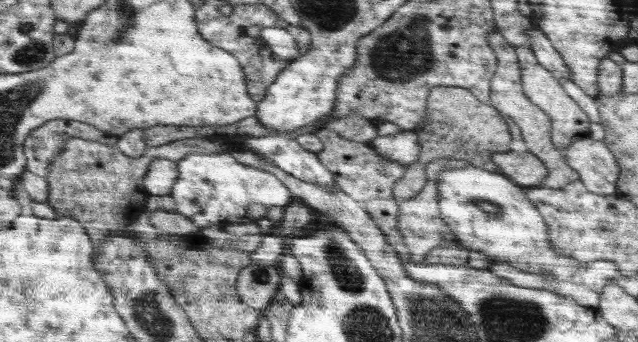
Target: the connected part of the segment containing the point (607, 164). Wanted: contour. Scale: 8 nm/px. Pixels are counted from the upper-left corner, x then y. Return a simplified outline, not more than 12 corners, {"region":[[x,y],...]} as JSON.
{"region":[[582,137],[564,150],[588,189],[615,193],[619,167],[603,141]]}

